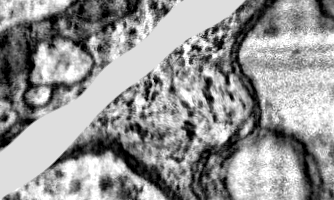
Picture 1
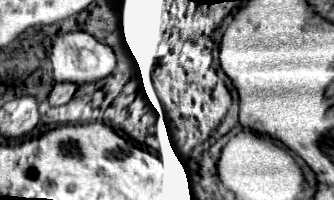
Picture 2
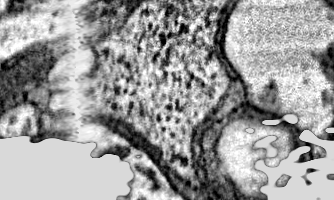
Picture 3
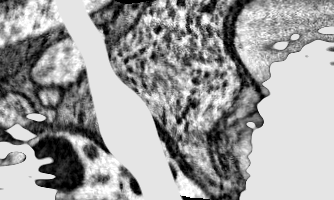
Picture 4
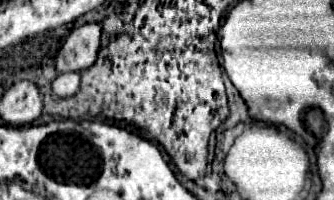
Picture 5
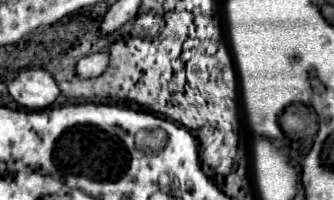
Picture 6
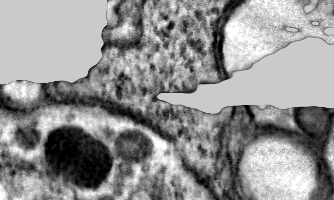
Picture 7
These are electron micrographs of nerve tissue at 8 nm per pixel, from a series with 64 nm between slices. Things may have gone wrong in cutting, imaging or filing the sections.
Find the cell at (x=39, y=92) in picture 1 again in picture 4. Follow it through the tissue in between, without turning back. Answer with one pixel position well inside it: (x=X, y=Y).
(x=49, y=96)

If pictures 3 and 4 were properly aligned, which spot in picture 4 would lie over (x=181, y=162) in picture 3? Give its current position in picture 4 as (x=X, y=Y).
(x=197, y=164)

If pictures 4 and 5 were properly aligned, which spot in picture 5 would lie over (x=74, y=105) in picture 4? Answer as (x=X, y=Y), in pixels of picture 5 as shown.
(x=90, y=99)

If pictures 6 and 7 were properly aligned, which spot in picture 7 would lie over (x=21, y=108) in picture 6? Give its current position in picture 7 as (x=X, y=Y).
(x=9, y=112)

